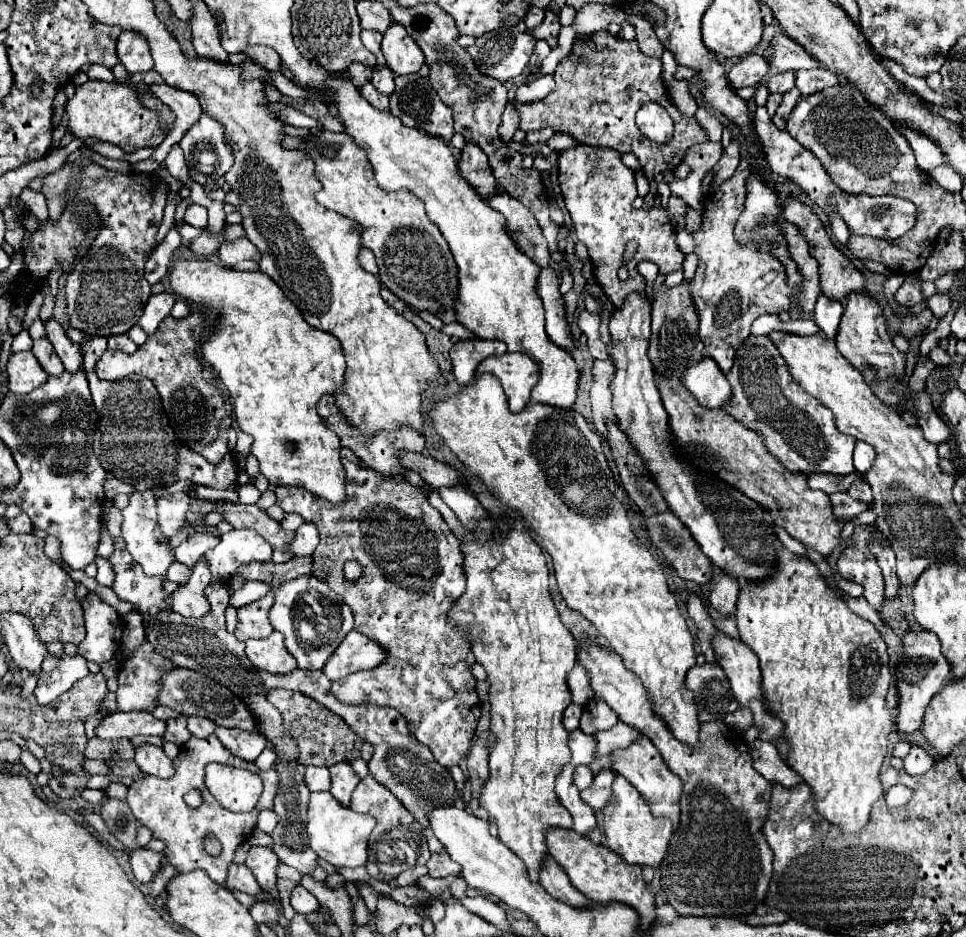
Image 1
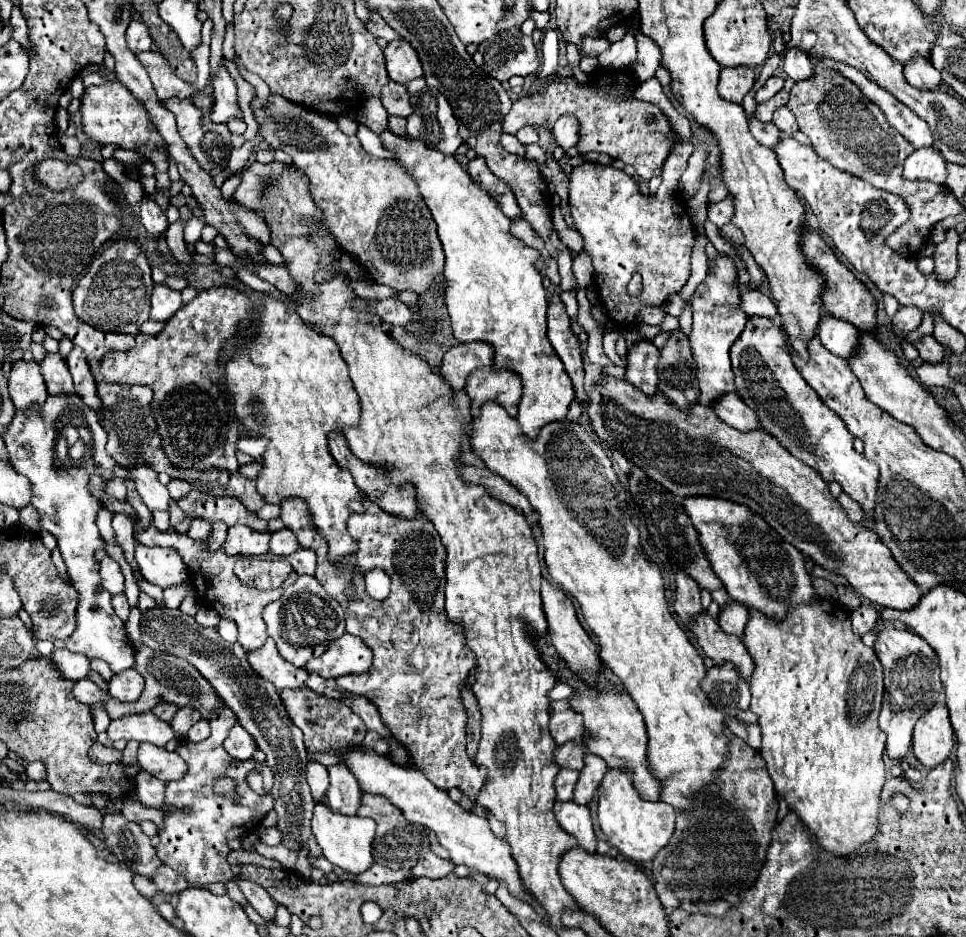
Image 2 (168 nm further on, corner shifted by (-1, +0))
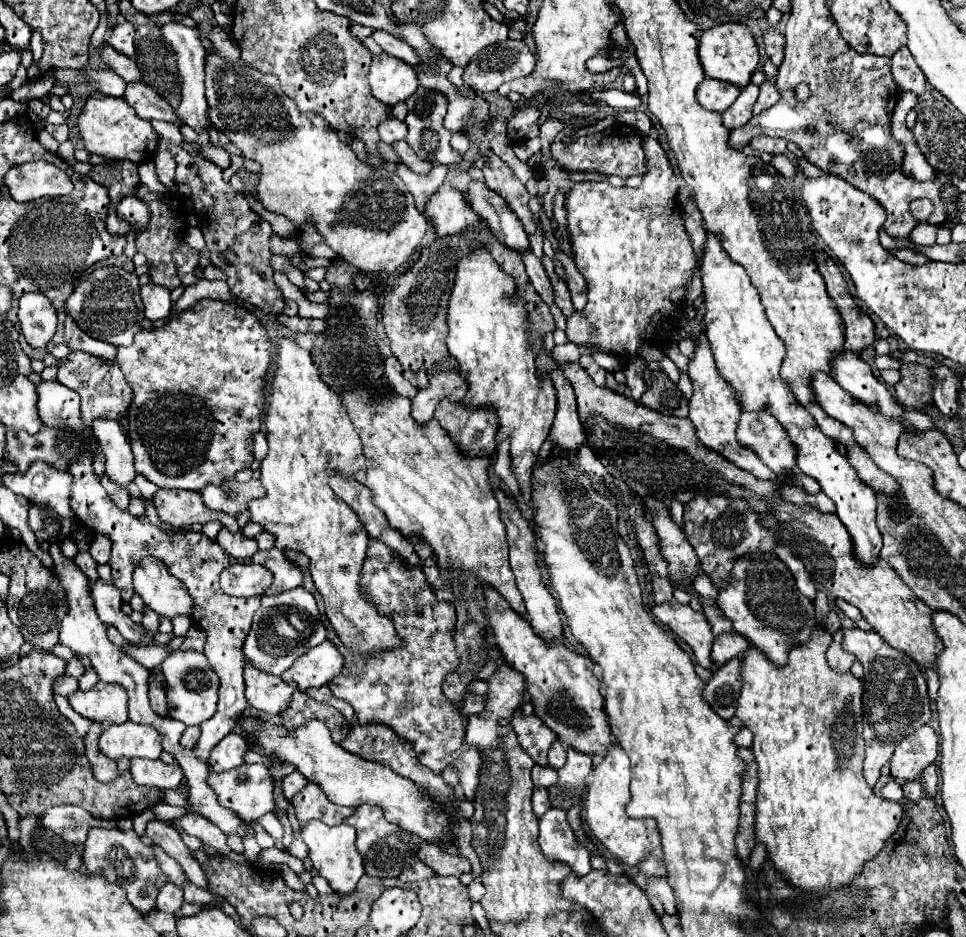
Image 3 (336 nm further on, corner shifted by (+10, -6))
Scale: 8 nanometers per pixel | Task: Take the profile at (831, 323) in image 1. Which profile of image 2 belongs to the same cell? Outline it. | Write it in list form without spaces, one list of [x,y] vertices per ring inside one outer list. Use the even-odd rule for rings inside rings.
[[[825,314],[819,324],[819,340],[831,354],[847,360],[859,346],[859,330],[845,320]]]

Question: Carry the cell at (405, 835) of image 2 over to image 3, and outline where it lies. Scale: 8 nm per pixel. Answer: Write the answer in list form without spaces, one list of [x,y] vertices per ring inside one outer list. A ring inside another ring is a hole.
[[[358,806],[356,812],[346,818],[346,824],[356,828],[356,848],[364,860],[366,874],[380,876],[380,878],[396,878],[404,870],[404,866],[412,866],[412,862],[418,860],[418,850],[424,840],[420,840],[414,834],[408,834],[406,830],[400,830],[396,824],[390,824],[382,810],[376,806]]]

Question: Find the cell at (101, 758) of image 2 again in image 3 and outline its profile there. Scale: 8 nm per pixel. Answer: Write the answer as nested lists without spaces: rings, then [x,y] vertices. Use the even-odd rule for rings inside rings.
[[[94,724],[92,730],[90,730],[90,736],[86,738],[86,758],[90,760],[90,766],[92,766],[92,772],[94,776],[100,780],[100,782],[110,782],[118,776],[118,768],[116,768],[116,762],[110,760],[106,754],[102,754],[96,746],[96,736],[100,734],[100,724]]]

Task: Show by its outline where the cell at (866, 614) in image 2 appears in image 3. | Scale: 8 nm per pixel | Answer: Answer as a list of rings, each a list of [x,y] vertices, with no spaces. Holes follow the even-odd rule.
[[[840,628],[836,634],[834,634],[834,640],[828,648],[828,664],[838,670],[838,672],[846,672],[850,670],[852,662],[854,662],[854,654],[848,654],[844,648],[842,648],[842,640],[844,640],[844,630]]]

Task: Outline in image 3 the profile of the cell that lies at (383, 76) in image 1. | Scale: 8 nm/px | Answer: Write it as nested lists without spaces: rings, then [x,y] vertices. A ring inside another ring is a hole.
[[[392,112],[388,114],[386,122],[380,122],[380,140],[386,144],[394,144],[398,140],[404,140],[406,136],[406,124],[402,120],[398,120],[396,116],[392,116]]]

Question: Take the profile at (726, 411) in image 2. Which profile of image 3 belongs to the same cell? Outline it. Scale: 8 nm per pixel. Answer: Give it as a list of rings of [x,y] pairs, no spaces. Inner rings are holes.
[[[743,412],[738,422],[736,438],[740,438],[742,446],[752,448],[774,474],[782,476],[796,468],[794,444],[770,414]]]

